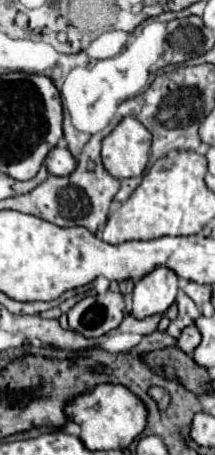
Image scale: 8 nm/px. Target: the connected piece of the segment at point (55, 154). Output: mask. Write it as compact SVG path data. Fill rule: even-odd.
M55 146L45 158L45 166L47 166L49 174L53 174L53 176L69 176L75 170L77 162L67 148Z

